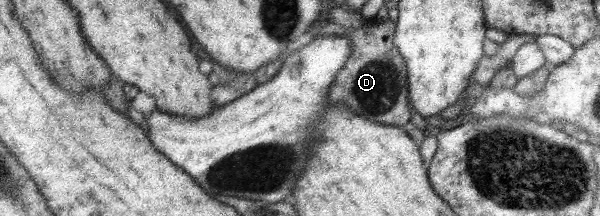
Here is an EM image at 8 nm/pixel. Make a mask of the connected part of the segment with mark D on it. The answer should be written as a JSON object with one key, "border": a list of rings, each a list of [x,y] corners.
{"border":[[[365,19],[363,28],[341,27],[336,23],[325,23],[318,36],[346,39],[351,48],[351,56],[343,63],[342,70],[335,75],[329,90],[330,104],[343,104],[356,116],[381,124],[401,127],[409,120],[407,101],[406,64],[393,44],[395,23],[383,23],[381,19]]]}

